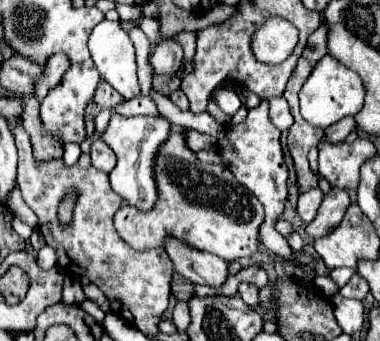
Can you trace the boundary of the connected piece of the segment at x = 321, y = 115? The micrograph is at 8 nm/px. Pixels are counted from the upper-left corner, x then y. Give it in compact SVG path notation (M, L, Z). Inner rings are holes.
M326 54L316 68L312 70L312 74L308 76L308 80L304 82L302 90L300 90L300 110L302 116L318 128L326 128L338 120L342 120L344 116L354 116L356 112L360 112L364 102L364 86L362 80L356 72L352 72L350 68L346 68L340 60L336 60L334 56Z

